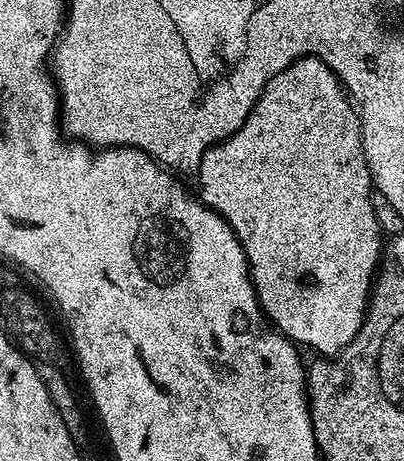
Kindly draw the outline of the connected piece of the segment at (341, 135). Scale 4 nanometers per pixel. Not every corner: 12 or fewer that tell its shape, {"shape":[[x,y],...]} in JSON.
{"shape":[[302,57],[206,150],[258,302],[326,359],[384,234],[362,123]]}

